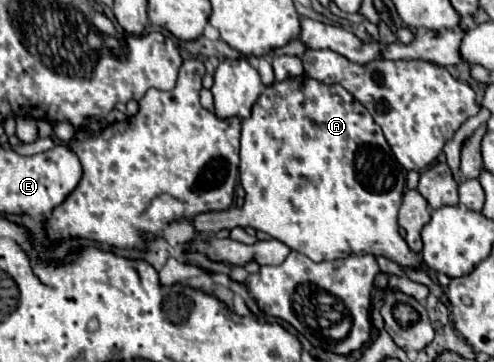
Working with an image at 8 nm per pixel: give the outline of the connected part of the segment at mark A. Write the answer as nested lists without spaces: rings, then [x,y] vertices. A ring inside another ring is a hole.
[[[301,76],[273,82],[263,90],[253,104],[251,118],[241,122],[239,179],[245,191],[245,204],[241,208],[231,208],[229,212],[199,214],[193,220],[195,230],[201,234],[215,234],[223,228],[251,226],[285,242],[291,250],[297,250],[315,262],[367,252],[385,256],[401,266],[417,268],[419,256],[407,248],[397,224],[407,170],[393,158],[381,128],[373,122],[361,102],[337,84],[319,86],[311,82],[313,80]]]

